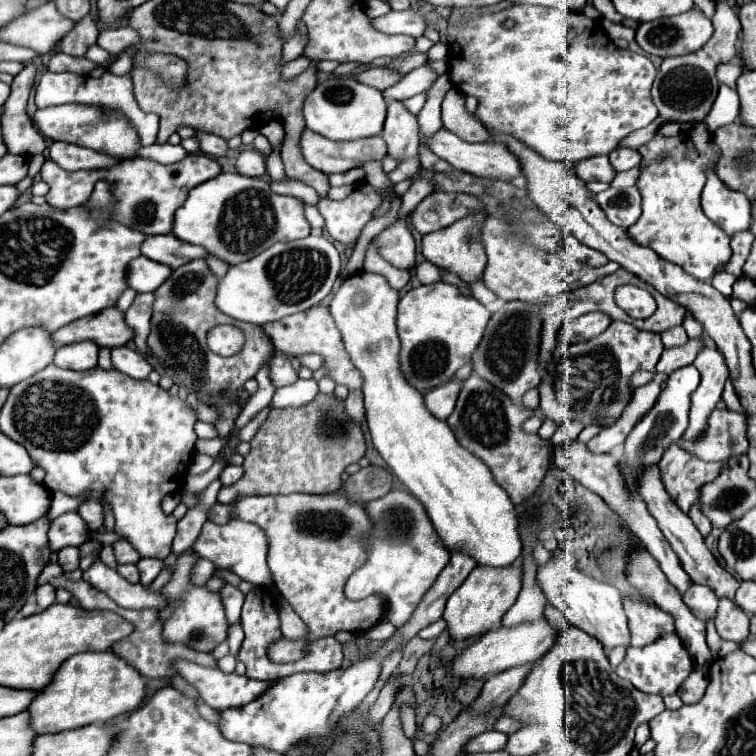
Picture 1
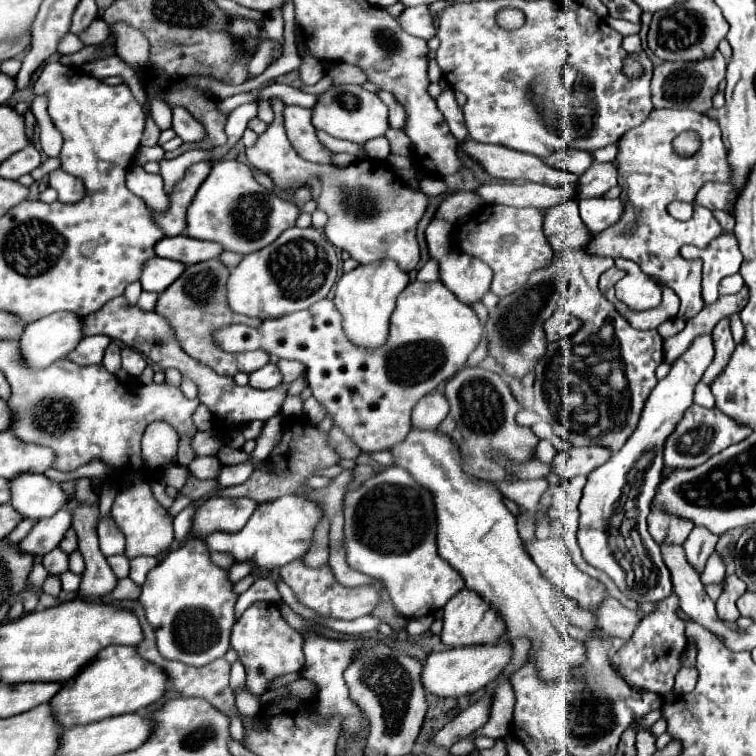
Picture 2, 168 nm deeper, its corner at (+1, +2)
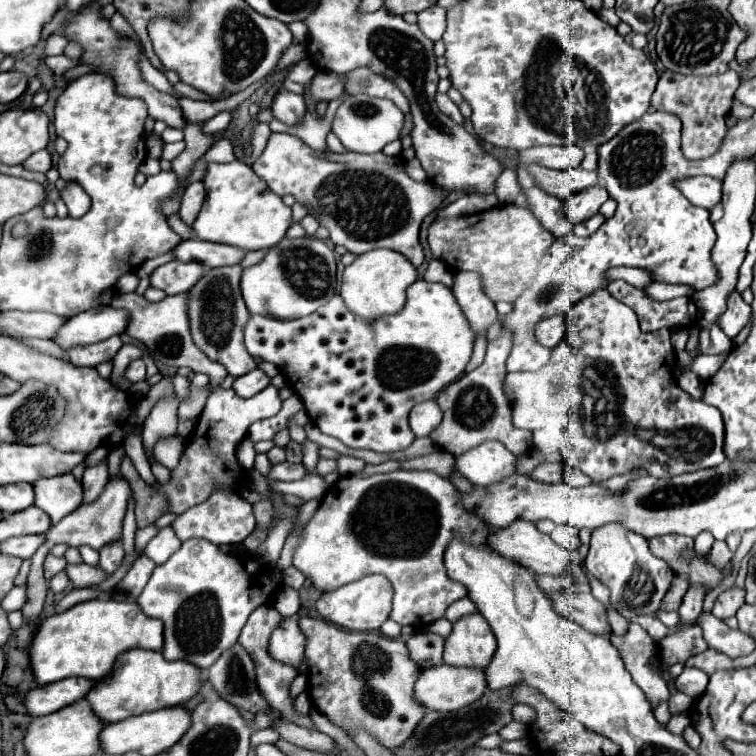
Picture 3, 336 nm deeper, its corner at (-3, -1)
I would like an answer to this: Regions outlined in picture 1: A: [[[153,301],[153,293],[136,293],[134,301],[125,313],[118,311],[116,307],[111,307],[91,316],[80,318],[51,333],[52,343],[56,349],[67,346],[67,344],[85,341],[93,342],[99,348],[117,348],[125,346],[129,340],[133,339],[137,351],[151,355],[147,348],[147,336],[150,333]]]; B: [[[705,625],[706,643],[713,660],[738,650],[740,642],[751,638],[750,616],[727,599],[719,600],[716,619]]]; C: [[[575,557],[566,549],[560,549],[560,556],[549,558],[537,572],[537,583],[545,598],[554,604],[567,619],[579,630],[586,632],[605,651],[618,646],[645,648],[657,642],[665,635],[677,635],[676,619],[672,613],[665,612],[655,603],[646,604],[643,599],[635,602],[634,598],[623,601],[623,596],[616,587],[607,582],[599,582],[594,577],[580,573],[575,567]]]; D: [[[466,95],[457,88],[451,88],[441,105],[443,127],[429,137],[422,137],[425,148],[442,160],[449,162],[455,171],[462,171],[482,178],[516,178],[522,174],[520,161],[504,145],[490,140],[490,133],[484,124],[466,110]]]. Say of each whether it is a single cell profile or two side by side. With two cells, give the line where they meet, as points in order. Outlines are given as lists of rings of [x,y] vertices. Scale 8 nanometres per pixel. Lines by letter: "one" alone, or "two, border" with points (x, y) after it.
A: two, border (124, 313), (123, 320), (132, 332), (133, 338)
B: two, border (715, 620), (713, 623), (717, 633), (723, 639), (731, 639), (738, 645)
C: two, border (624, 601), (623, 607), (627, 618), (631, 646)
D: two, border (442, 127), (446, 127), (460, 138), (469, 142), (489, 140)

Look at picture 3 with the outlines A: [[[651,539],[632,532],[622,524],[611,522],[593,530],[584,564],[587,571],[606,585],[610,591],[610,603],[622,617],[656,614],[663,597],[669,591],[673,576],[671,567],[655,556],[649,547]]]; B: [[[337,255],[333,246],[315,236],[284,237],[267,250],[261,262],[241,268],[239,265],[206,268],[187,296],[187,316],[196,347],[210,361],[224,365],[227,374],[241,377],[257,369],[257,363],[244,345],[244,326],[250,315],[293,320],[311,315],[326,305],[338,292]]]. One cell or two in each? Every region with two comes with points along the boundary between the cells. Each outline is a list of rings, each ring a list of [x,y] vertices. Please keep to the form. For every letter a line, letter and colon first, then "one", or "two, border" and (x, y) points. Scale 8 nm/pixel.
A: one
B: two, border (243, 268), (239, 279), (239, 289), (246, 310), (250, 314)

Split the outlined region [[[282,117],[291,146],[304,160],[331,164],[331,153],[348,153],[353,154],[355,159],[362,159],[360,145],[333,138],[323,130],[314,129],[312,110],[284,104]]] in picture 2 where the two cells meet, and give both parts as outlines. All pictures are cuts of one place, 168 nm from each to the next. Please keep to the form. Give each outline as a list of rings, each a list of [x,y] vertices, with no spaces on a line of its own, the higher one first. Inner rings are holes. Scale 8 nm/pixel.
[[[284,104],[282,117],[287,138],[301,158],[309,162],[331,164],[332,151],[317,138],[312,110]]]
[[[316,129],[316,135],[318,140],[322,141],[324,145],[328,148],[332,153],[348,153],[353,154],[355,159],[362,159],[362,155],[360,154],[360,145],[354,144],[354,142],[344,141],[341,139],[336,139],[327,134],[327,132],[323,130]]]

